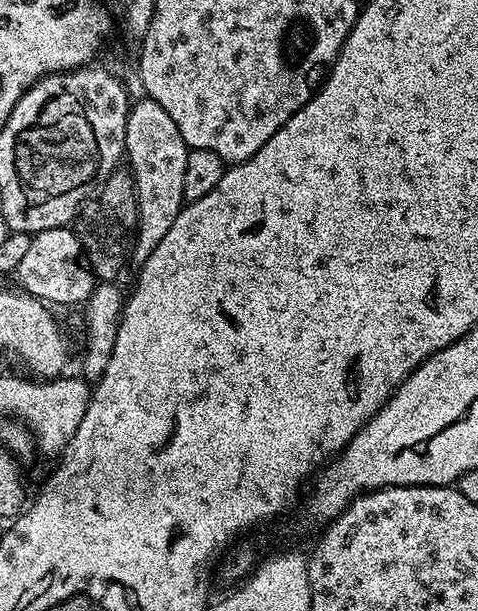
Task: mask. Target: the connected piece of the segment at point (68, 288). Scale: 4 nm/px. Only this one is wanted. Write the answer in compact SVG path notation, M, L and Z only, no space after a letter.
M69 226L44 229L30 236L26 256L16 272L21 290L35 295L47 305L54 303L82 303L94 291L95 276L84 262L81 238L70 232Z

